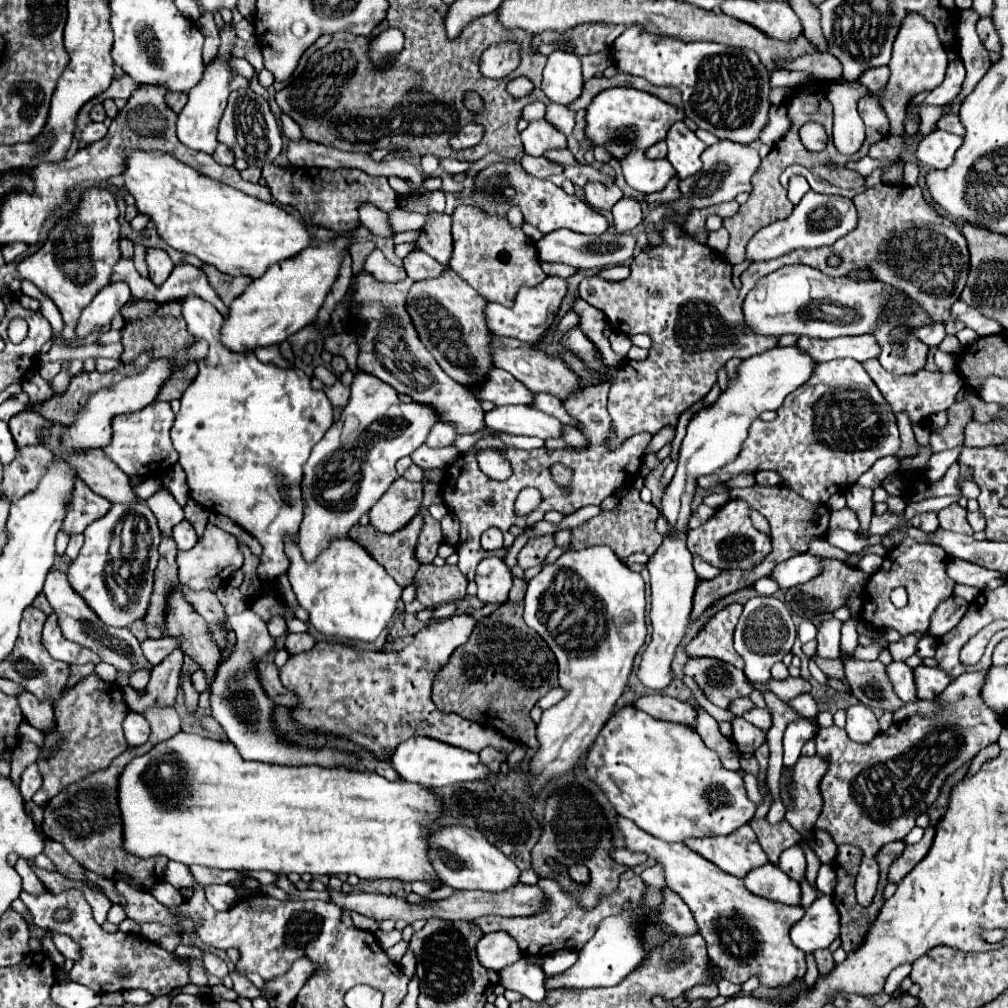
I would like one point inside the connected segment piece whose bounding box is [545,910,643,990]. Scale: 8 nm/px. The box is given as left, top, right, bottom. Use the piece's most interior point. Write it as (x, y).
(615, 950)

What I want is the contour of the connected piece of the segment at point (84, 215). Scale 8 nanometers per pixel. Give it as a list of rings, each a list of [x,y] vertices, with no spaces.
[[[91,188],[83,194],[77,212],[71,218],[61,220],[51,232],[39,252],[19,262],[19,274],[31,280],[47,298],[59,308],[65,330],[63,340],[73,340],[73,322],[77,322],[81,310],[95,298],[95,294],[111,284],[113,266],[119,262],[119,210],[109,190]]]

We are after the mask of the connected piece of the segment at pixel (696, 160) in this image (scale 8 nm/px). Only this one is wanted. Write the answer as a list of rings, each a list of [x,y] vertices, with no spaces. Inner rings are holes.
[[[675,122],[665,138],[669,146],[667,160],[677,170],[677,176],[683,180],[701,170],[701,152],[707,148],[695,132],[691,132],[683,122]]]

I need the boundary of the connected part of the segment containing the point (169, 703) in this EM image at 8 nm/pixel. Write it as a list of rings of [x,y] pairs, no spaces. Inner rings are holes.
[[[175,650],[161,664],[157,664],[157,668],[151,670],[147,692],[141,698],[137,698],[137,692],[133,688],[125,686],[123,696],[127,706],[139,714],[147,712],[149,708],[173,708],[179,690],[181,666],[183,666],[183,652]]]

